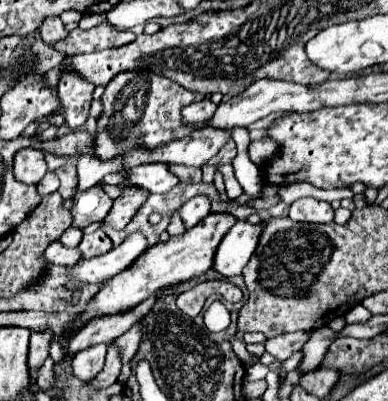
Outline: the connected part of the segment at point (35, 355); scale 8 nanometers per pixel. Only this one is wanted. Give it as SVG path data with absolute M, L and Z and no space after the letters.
M31 332L31 342L29 342L29 370L31 370L31 378L37 378L37 368L41 366L41 362L49 356L49 344L53 342L51 332Z

